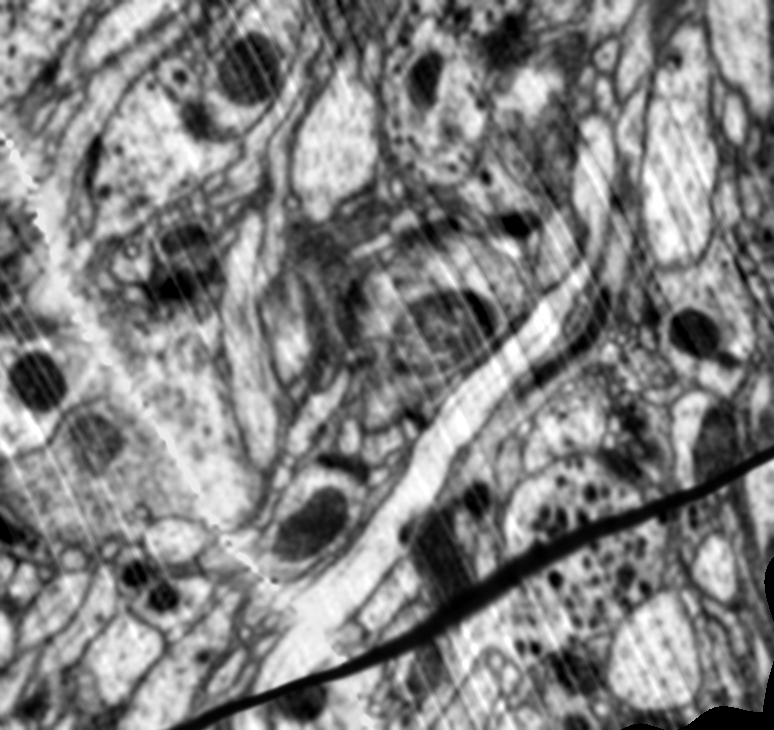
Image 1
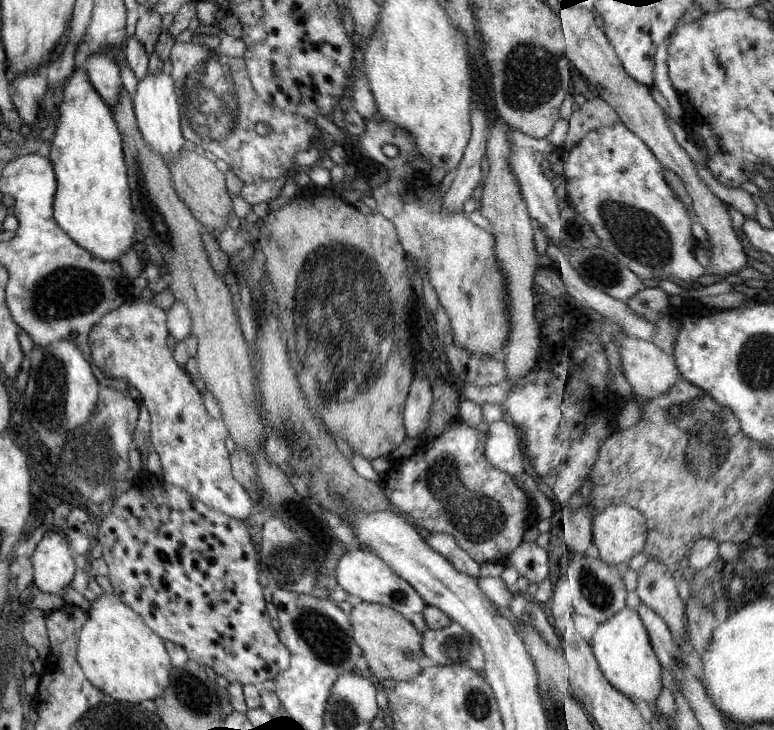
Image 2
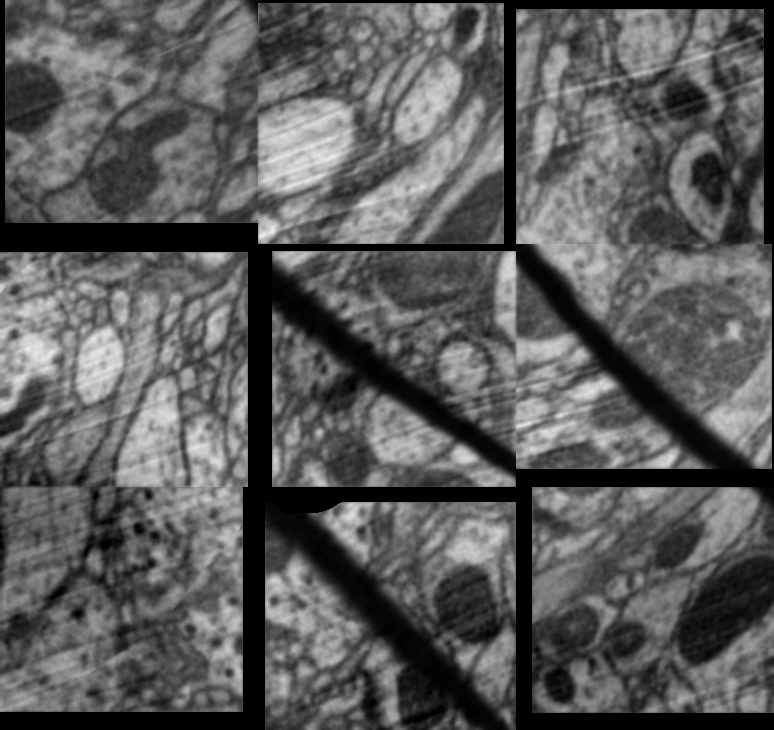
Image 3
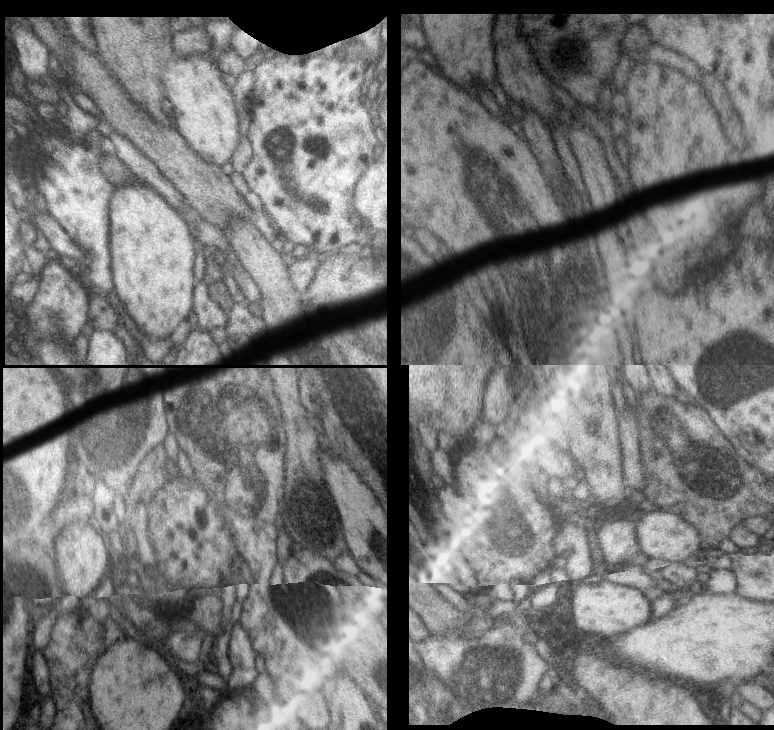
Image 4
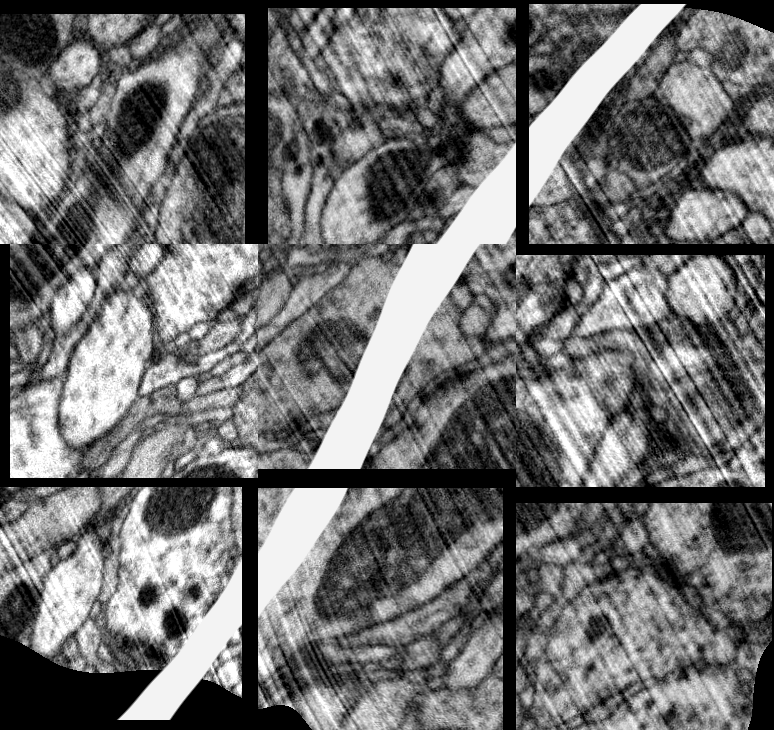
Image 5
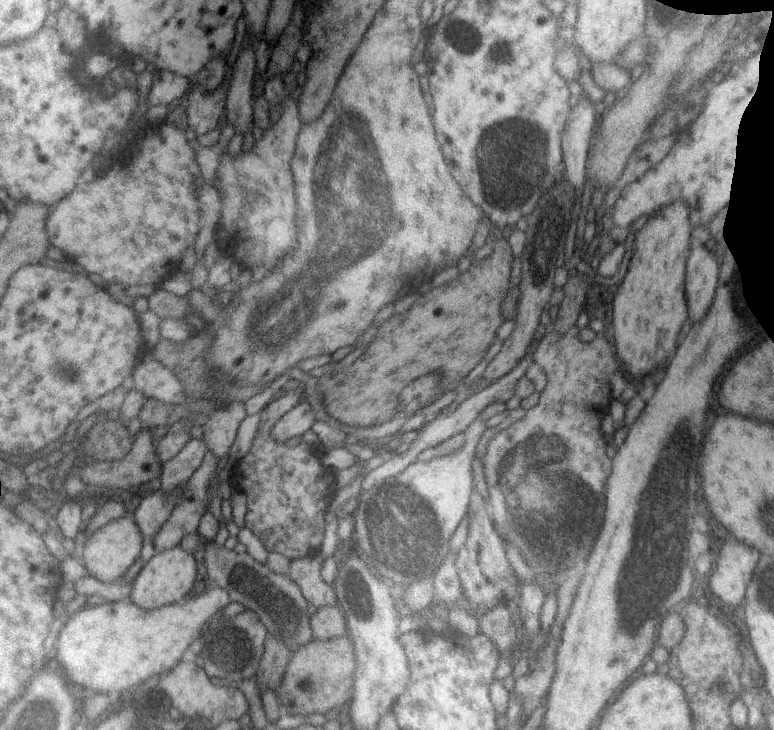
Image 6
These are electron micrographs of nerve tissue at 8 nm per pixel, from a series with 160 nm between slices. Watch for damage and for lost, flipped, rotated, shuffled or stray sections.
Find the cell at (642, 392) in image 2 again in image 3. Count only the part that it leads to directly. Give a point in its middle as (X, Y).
(205, 82)

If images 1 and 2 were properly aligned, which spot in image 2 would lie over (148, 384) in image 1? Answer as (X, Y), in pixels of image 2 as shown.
(625, 379)

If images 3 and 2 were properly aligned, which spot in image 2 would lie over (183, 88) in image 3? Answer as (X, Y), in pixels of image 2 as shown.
(647, 373)

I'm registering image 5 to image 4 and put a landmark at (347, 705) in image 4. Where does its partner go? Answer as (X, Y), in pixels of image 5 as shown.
(482, 43)

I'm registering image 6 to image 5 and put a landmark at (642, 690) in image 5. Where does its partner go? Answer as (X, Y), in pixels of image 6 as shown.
(90, 172)

